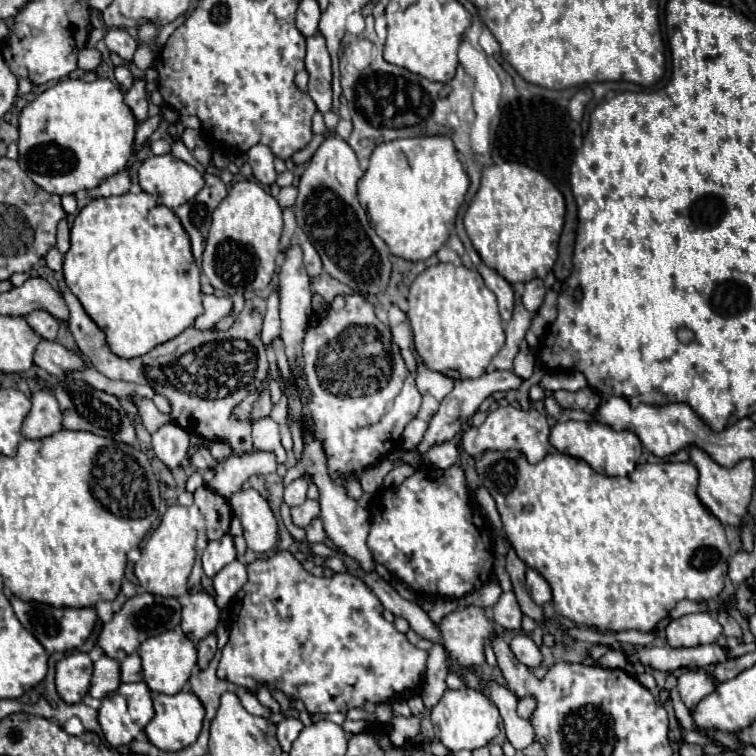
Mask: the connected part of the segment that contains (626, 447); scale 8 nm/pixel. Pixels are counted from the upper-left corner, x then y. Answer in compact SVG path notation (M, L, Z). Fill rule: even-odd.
M558 421L550 431L550 443L564 455L584 459L594 471L614 477L626 477L634 471L640 455L642 455L642 443L638 435L630 431L614 431L610 425L598 423L598 421Z

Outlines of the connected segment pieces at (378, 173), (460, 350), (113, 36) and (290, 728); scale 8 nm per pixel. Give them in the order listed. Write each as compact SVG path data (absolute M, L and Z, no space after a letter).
M450 137L394 139L380 143L372 151L370 165L358 181L358 199L366 207L374 231L384 239L392 255L408 261L424 261L446 243L468 183L468 175Z
M452 263L428 267L414 279L408 305L414 347L420 359L428 369L446 377L480 377L486 371L490 359L504 345L504 321L498 315L496 295L484 285L484 279L474 269Z
M108 29L106 37L104 37L104 43L106 43L108 51L118 53L124 61L132 61L134 53L138 49L136 39L126 29Z
M290 717L290 719L284 719L282 723L278 723L276 725L278 727L278 741L280 741L280 747L282 747L282 751L290 751L290 747L292 747L292 743L294 743L294 739L298 737L298 733L302 731L302 723L300 723L300 719L294 719L294 717Z

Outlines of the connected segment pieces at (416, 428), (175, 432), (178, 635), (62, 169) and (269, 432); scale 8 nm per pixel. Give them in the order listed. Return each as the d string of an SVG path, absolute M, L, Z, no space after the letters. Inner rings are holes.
M416 417L416 419L412 419L408 425L406 425L406 429L404 429L404 433L402 433L402 445L404 445L404 449L416 449L416 445L422 441L422 437L424 437L424 431L426 431L426 427L428 427L428 423L424 421L424 419L420 419L420 417Z
M174 423L164 425L156 433L152 433L152 449L156 457L170 469L180 465L188 445L190 445L190 435Z
M164 631L162 635L154 635L146 639L138 647L138 655L142 659L142 677L150 691L176 695L182 685L188 681L190 671L196 665L196 647L182 631Z
M62 79L56 85L42 91L20 113L20 139L18 139L18 165L26 175L46 189L48 193L74 195L84 189L98 187L110 175L116 175L126 167L134 147L136 119L130 107L122 101L122 91L110 79L96 79L92 83L82 79Z
M264 417L264 419L258 419L258 421L252 423L252 439L254 439L254 449L256 451L274 453L278 463L286 461L286 451L280 443L278 423L272 421L270 417Z

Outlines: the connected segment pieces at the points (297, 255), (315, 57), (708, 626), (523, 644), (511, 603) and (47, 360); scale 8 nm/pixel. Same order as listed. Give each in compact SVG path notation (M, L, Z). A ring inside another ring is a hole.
M292 241L292 247L286 251L284 265L280 269L280 319L282 319L282 339L286 345L286 355L296 379L298 387L304 387L302 377L302 339L304 331L312 317L312 287L310 287L310 275L306 273L302 265L302 251L298 249L296 241Z
M316 33L308 39L306 51L306 71L310 73L308 95L314 99L316 107L326 113L332 107L332 67L326 49L326 39Z
M706 611L684 615L682 619L670 621L666 627L666 639L670 647L696 647L696 645L706 645L706 643L716 643L718 637L722 635L722 625Z
M528 635L514 637L510 641L510 649L522 665L526 665L530 669L536 669L542 665L542 653L540 653L538 645L532 639L528 639Z
M502 593L500 601L492 607L492 617L498 627L508 631L522 629L522 609L518 607L514 593Z
M40 341L34 351L34 365L48 371L52 377L68 377L70 371L84 369L80 357L58 343Z

